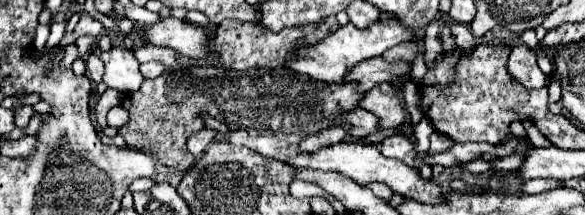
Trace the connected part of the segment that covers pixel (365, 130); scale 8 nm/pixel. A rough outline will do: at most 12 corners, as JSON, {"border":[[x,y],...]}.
{"border":[[363,108],[343,114],[353,136],[377,130],[377,120]]}

